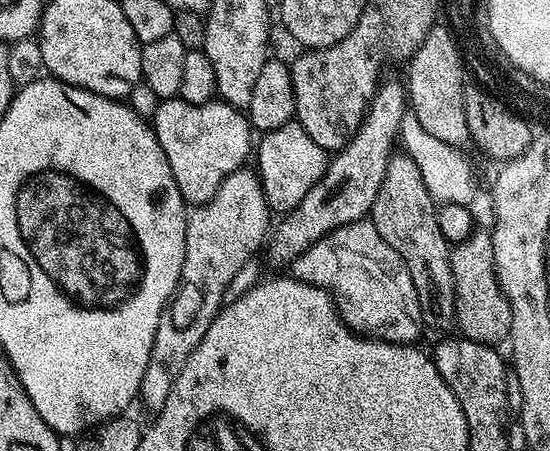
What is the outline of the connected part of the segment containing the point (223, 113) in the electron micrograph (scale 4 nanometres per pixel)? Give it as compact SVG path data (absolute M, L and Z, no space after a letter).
M177 97L159 102L152 120L154 135L168 157L176 189L180 189L187 205L208 202L226 177L237 171L252 155L252 128L250 120L232 105L211 101L192 105Z

